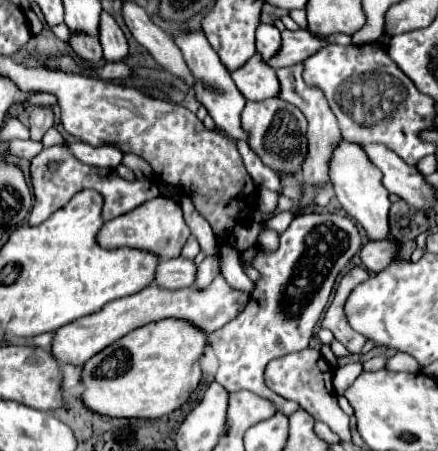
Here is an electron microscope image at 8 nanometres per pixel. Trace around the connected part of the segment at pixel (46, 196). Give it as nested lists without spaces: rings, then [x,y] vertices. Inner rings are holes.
[[[49,146],[49,148],[43,148],[33,160],[31,160],[31,184],[33,184],[33,194],[35,194],[35,204],[33,204],[33,210],[29,214],[29,224],[31,226],[37,226],[41,222],[45,222],[55,210],[63,208],[77,192],[85,190],[85,188],[93,188],[97,190],[101,196],[103,196],[103,220],[113,220],[133,208],[137,208],[139,204],[151,200],[151,198],[157,198],[159,196],[159,190],[153,182],[127,182],[123,180],[115,170],[109,170],[109,168],[97,168],[97,166],[87,166],[87,164],[81,164],[71,152],[67,146]],[[55,162],[57,168],[51,170],[47,168],[47,164]]]

